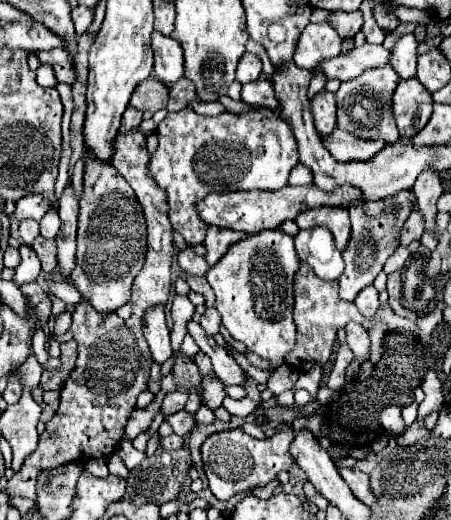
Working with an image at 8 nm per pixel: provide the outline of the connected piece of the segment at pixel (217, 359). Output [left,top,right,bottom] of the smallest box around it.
[188,321,245,386]

